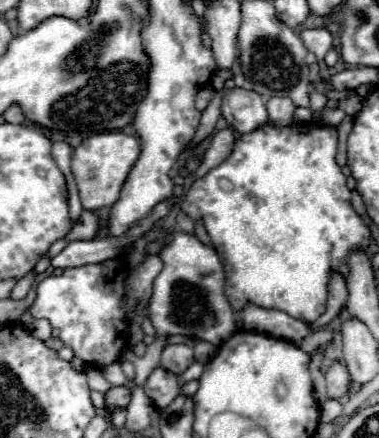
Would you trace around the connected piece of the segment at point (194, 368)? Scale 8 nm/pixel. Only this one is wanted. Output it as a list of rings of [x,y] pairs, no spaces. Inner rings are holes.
[[[194,362],[182,375],[180,375],[180,379],[183,384],[187,381],[197,380],[201,376],[203,372],[203,364],[199,362]]]

